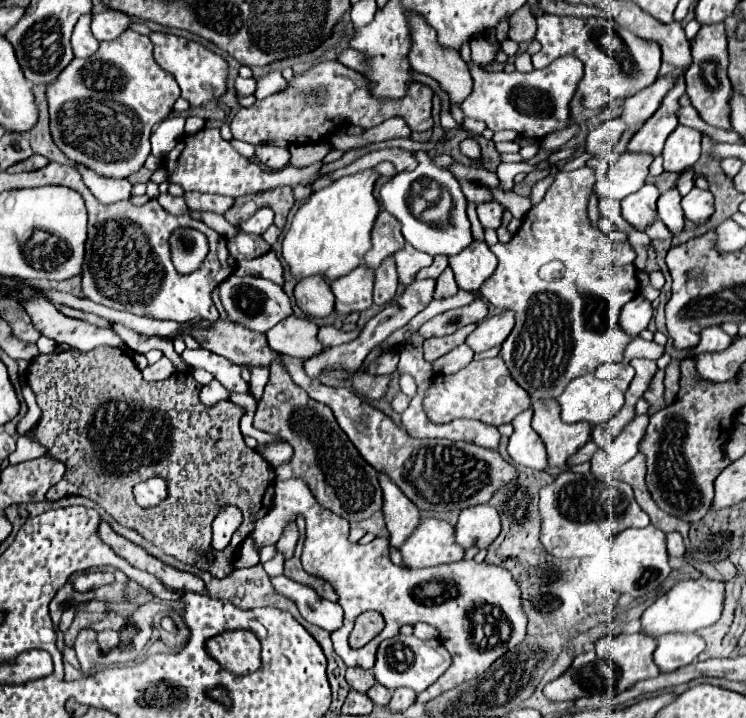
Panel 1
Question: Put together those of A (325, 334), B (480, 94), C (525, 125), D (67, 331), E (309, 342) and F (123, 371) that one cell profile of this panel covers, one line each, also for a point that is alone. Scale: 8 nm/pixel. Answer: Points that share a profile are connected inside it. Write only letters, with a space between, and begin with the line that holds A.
A
B C
D
E
F

